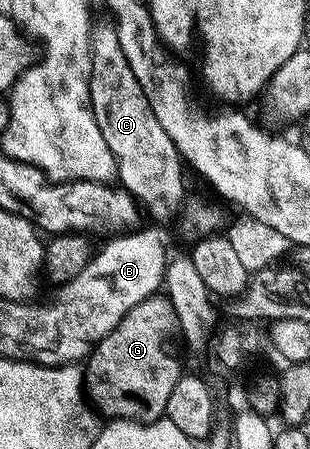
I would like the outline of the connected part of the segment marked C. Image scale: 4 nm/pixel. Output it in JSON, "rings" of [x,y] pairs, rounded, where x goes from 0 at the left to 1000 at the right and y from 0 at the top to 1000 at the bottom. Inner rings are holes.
{"rings":[[[310,51],[294,65],[294,171],[287,174],[287,209],[300,254],[313,263],[313,281],[326,281],[326,298],[339,305],[339,318],[352,334],[365,334],[365,352],[377,367],[377,401],[394,416],[406,419],[465,465],[474,463],[513,490],[539,490],[581,470],[594,452],[590,437],[590,379],[597,365],[581,354],[577,339],[558,312],[532,298],[529,283],[497,261],[494,245],[468,207],[429,165],[416,136],[390,111],[387,87],[368,51]]]}

